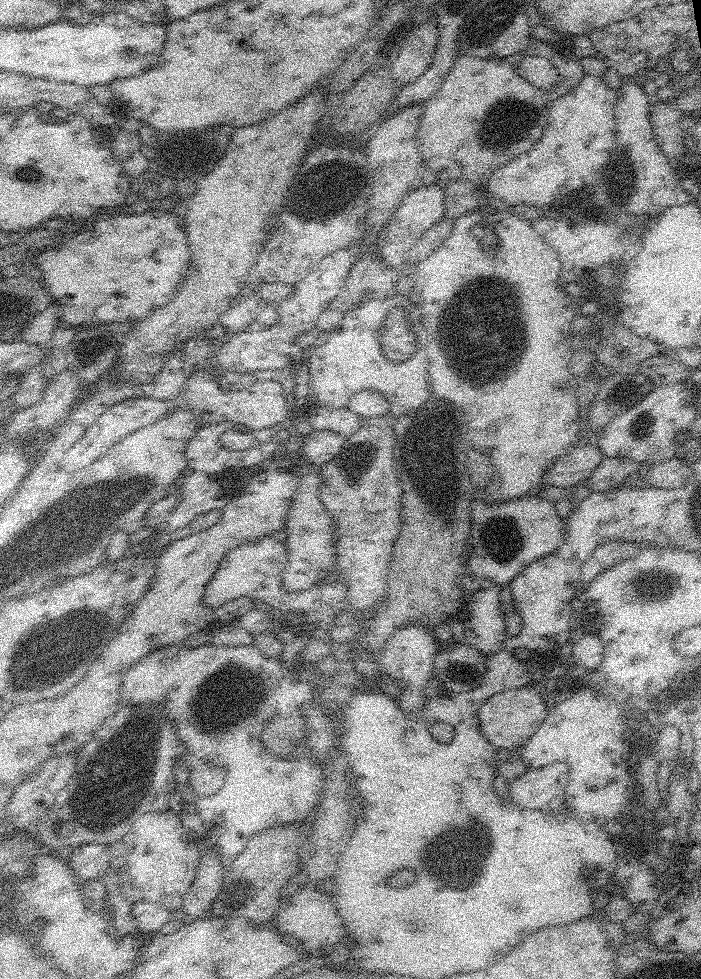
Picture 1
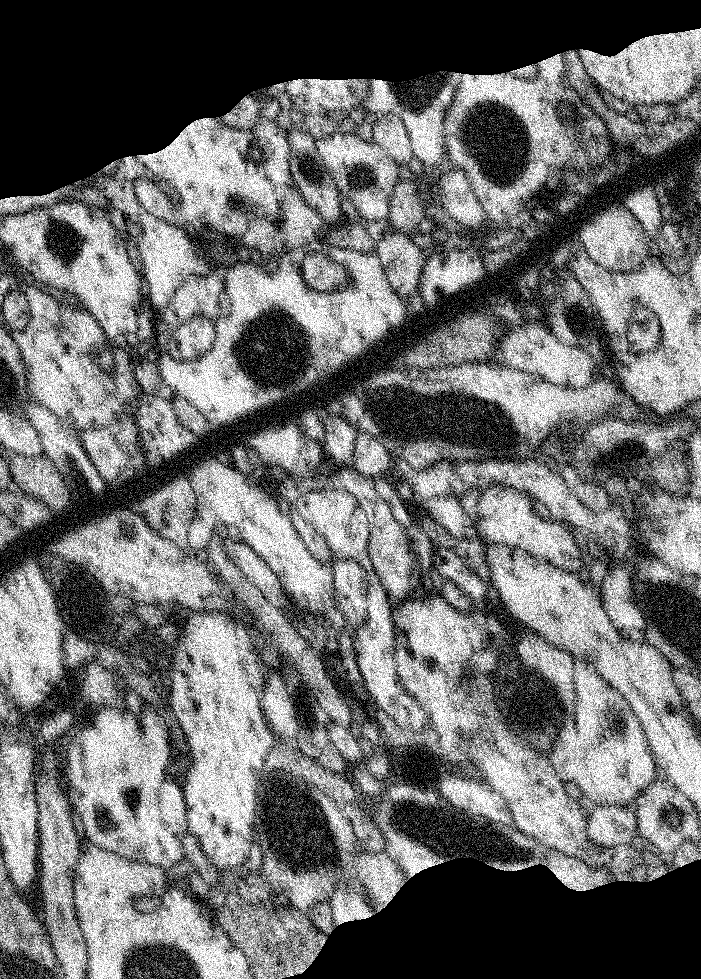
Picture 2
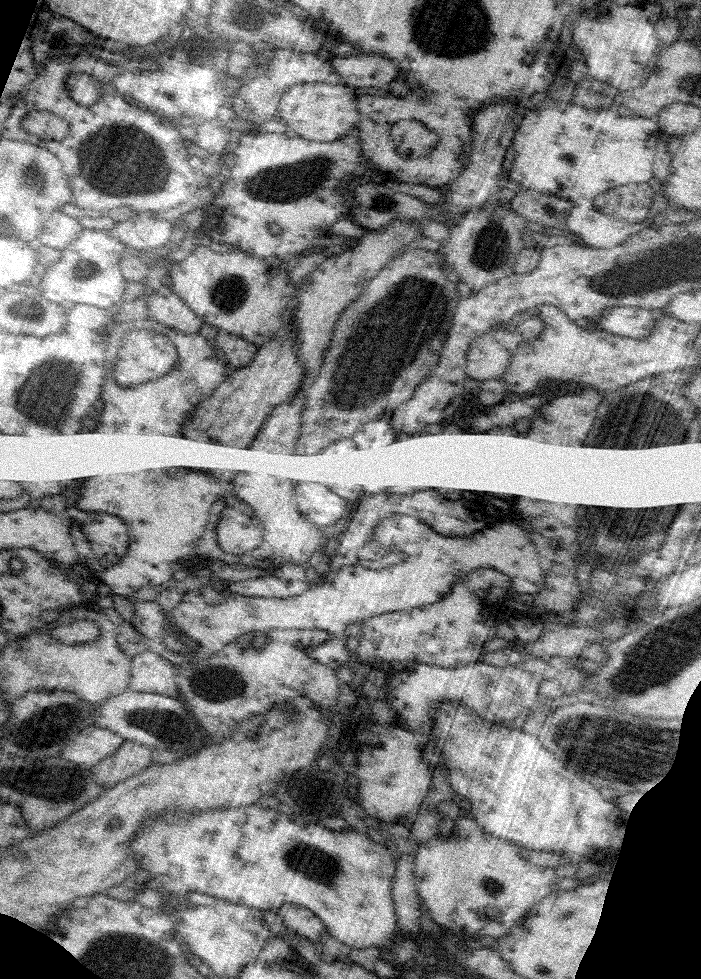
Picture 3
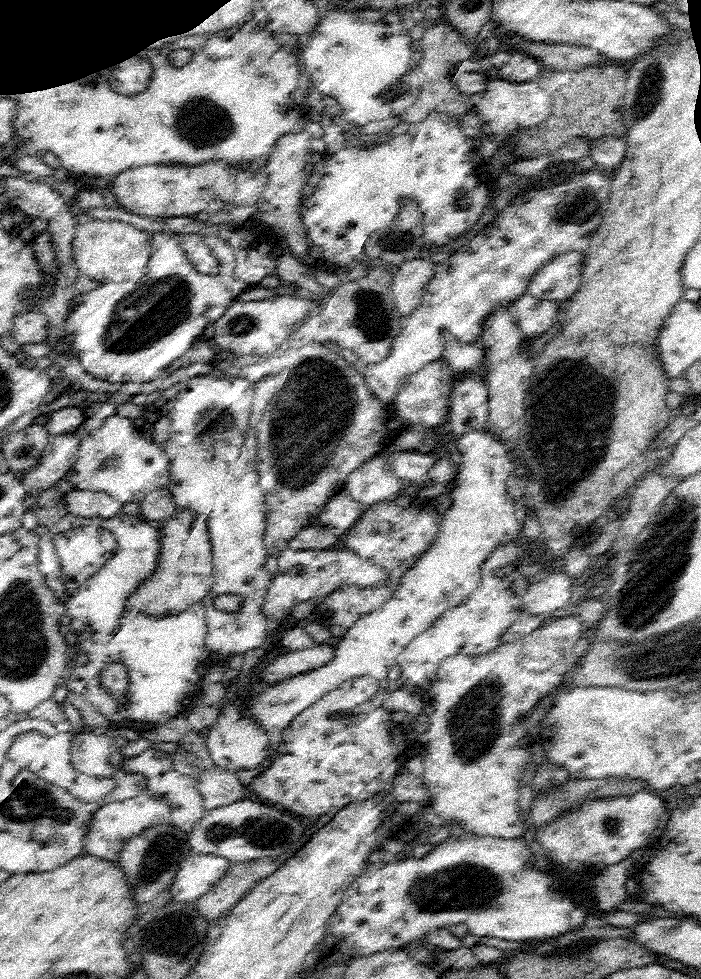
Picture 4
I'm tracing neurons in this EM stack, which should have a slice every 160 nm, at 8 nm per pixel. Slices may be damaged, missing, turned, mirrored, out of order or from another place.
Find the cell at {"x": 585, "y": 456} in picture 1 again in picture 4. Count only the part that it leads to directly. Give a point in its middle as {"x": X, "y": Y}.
{"x": 92, "y": 505}

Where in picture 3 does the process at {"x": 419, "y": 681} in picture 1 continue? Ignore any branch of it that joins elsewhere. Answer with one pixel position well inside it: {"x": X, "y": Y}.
{"x": 322, "y": 297}

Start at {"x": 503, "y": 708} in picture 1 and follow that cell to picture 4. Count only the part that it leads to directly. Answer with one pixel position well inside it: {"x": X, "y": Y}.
{"x": 110, "y": 252}

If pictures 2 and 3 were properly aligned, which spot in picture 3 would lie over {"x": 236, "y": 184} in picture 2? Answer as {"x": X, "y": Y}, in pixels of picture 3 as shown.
{"x": 14, "y": 382}

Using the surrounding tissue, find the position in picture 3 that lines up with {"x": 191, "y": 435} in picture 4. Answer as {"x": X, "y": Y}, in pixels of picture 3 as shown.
{"x": 303, "y": 301}

